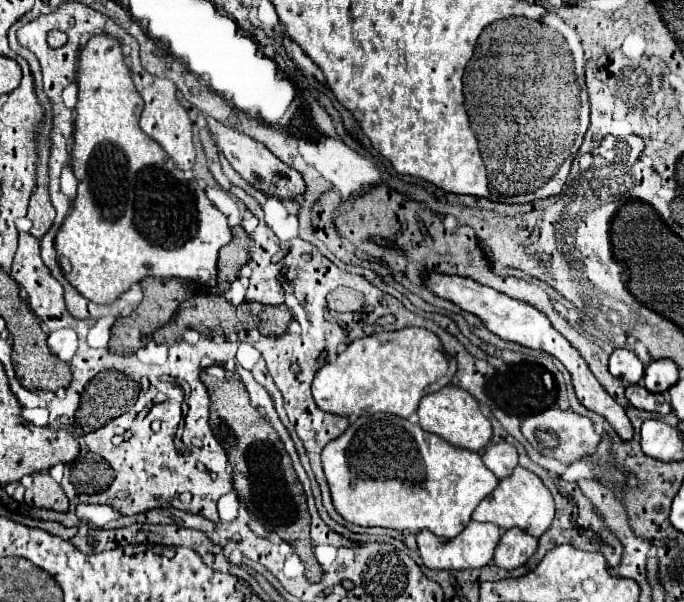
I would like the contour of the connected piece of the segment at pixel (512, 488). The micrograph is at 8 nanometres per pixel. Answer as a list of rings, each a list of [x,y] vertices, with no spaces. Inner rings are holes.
[[[516,466],[508,478],[500,480],[498,488],[490,496],[492,498],[486,498],[484,502],[478,504],[472,520],[492,522],[492,524],[500,526],[502,530],[518,526],[524,532],[530,532],[532,536],[542,536],[544,530],[548,530],[548,526],[554,520],[554,500],[552,500],[550,490],[542,484],[542,480],[534,472],[530,472],[522,466]]]

